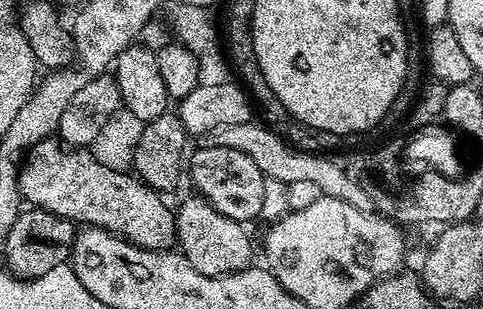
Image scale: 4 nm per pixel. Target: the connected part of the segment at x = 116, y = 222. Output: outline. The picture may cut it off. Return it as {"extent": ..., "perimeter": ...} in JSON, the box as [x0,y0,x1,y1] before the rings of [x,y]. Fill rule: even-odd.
{"extent":[18,136,176,250],"perimeter":[[[52,136],[38,141],[25,151],[18,172],[18,190],[23,201],[37,209],[50,211],[80,226],[100,227],[145,250],[171,249],[176,240],[175,213],[165,204],[157,191],[146,186],[141,179],[131,173],[120,173],[106,168],[92,158],[89,149],[67,147]]]}

